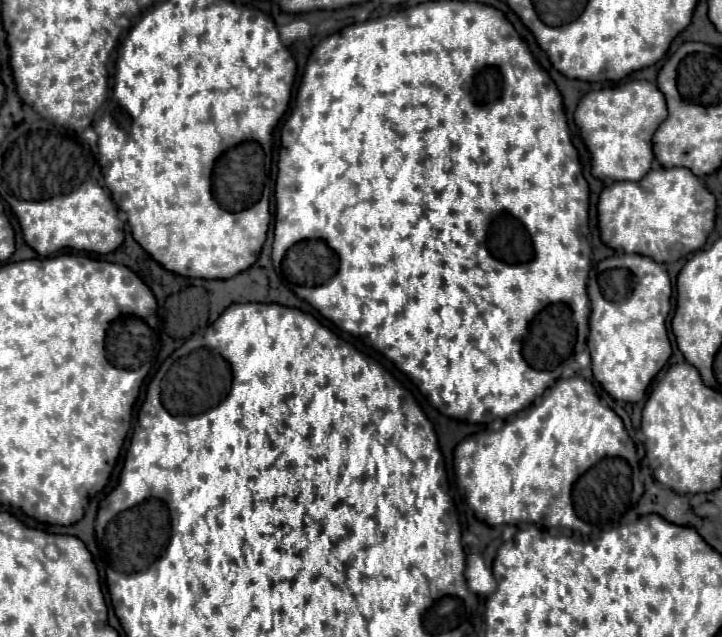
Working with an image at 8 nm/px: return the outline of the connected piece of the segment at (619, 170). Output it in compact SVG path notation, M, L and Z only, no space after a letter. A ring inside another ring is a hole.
M628 81L622 85L590 91L574 113L584 143L592 153L592 173L612 181L640 181L652 165L652 135L666 119L666 99L656 83Z

